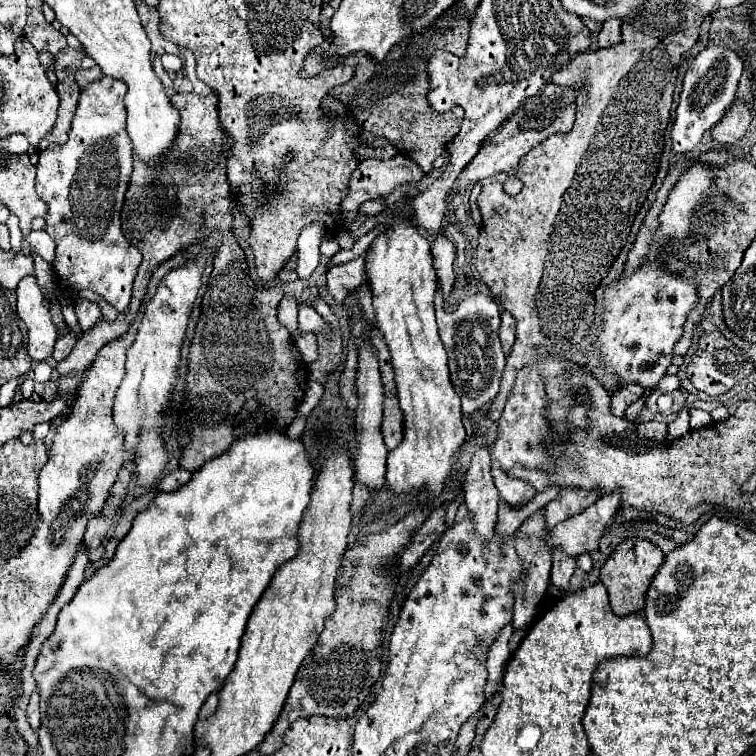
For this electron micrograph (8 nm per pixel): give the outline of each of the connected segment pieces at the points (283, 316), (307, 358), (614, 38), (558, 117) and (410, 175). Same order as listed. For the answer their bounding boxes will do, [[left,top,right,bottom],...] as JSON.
[[279,298,297,334],[295,333,319,364],[599,20,621,48],[453,82,577,196],[343,154,421,224]]

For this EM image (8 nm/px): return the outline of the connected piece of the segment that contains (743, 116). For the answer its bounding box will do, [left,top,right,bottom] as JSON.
[713,100,753,144]

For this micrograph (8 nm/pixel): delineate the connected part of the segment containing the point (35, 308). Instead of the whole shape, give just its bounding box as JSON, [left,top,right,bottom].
[17,276,59,360]

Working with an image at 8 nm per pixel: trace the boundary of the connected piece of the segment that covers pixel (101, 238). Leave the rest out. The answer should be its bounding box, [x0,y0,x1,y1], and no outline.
[37,76,141,312]

